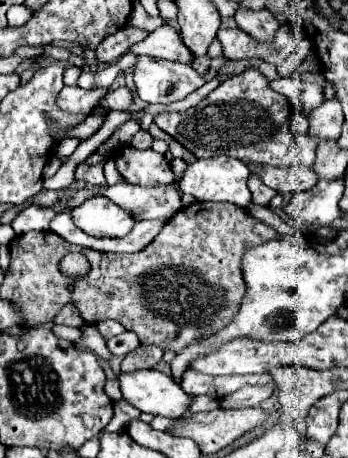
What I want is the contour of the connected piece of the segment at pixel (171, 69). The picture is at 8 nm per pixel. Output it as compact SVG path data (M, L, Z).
M138 56L134 66L134 84L138 96L148 104L170 104L198 90L206 80L180 62Z

